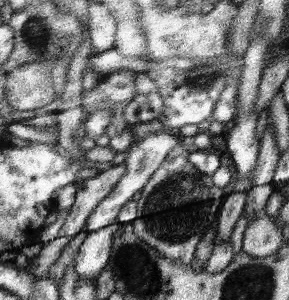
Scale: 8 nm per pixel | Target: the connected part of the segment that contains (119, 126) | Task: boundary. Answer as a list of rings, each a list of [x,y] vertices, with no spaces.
[[[122,70],[103,76],[92,90],[82,92],[81,106],[89,115],[111,107],[111,120],[105,134],[114,137],[127,129],[123,111],[135,95],[135,72]]]

